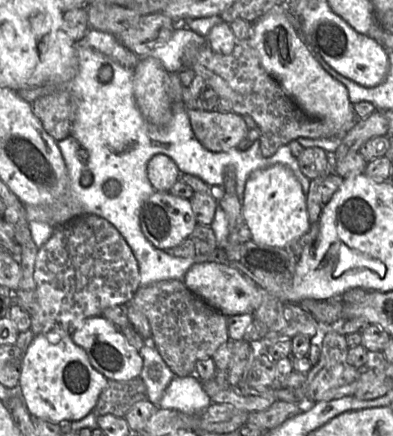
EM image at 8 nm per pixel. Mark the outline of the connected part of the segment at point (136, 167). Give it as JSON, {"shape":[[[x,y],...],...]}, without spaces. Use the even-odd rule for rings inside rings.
{"shape":[[[77,43],[78,72],[76,76],[64,83],[46,83],[40,86],[21,89],[18,92],[20,97],[29,103],[33,103],[38,97],[59,91],[67,91],[74,95],[78,101],[78,110],[72,125],[70,136],[74,137],[86,152],[79,154],[77,158],[72,158],[70,168],[68,166],[69,187],[66,196],[57,200],[49,206],[25,205],[25,213],[28,221],[38,221],[47,223],[53,227],[58,227],[72,221],[78,216],[85,214],[95,214],[105,218],[123,236],[131,248],[139,267],[140,285],[145,286],[163,280],[180,280],[189,268],[195,263],[205,261],[219,262],[219,255],[216,250],[212,255],[197,254],[194,258],[177,258],[167,251],[154,247],[145,237],[140,224],[140,211],[143,203],[156,191],[152,186],[148,174],[147,165],[149,160],[156,154],[164,154],[170,157],[177,164],[181,174],[191,174],[199,177],[211,187],[222,186],[224,175],[227,170],[235,173],[235,187],[239,201],[243,202],[245,184],[249,176],[258,169],[263,169],[275,164],[283,164],[289,167],[302,186],[304,194],[308,194],[310,181],[301,171],[298,159],[291,153],[288,144],[282,145],[269,157],[264,157],[261,153],[259,139],[246,150],[237,148],[228,151],[212,152],[204,148],[194,135],[191,127],[188,109],[184,103],[172,103],[169,121],[162,125],[149,123],[139,110],[133,86],[133,68],[127,68],[109,56],[93,49],[85,43]],[[110,65],[113,69],[113,78],[108,83],[99,80],[99,71],[102,67]]]}

